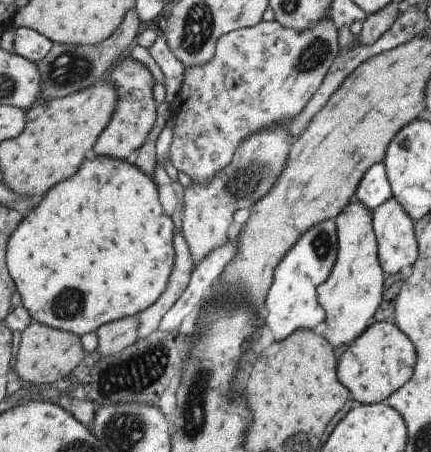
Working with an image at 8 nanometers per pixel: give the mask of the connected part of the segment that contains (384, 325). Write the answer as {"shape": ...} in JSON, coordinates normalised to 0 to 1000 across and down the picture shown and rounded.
{"shape":[[[905,712],[861,715],[854,728],[791,777],[794,801],[784,801],[784,836],[812,854],[821,885],[840,892],[886,892],[937,845],[947,845],[961,819],[961,770],[951,752]]]}

